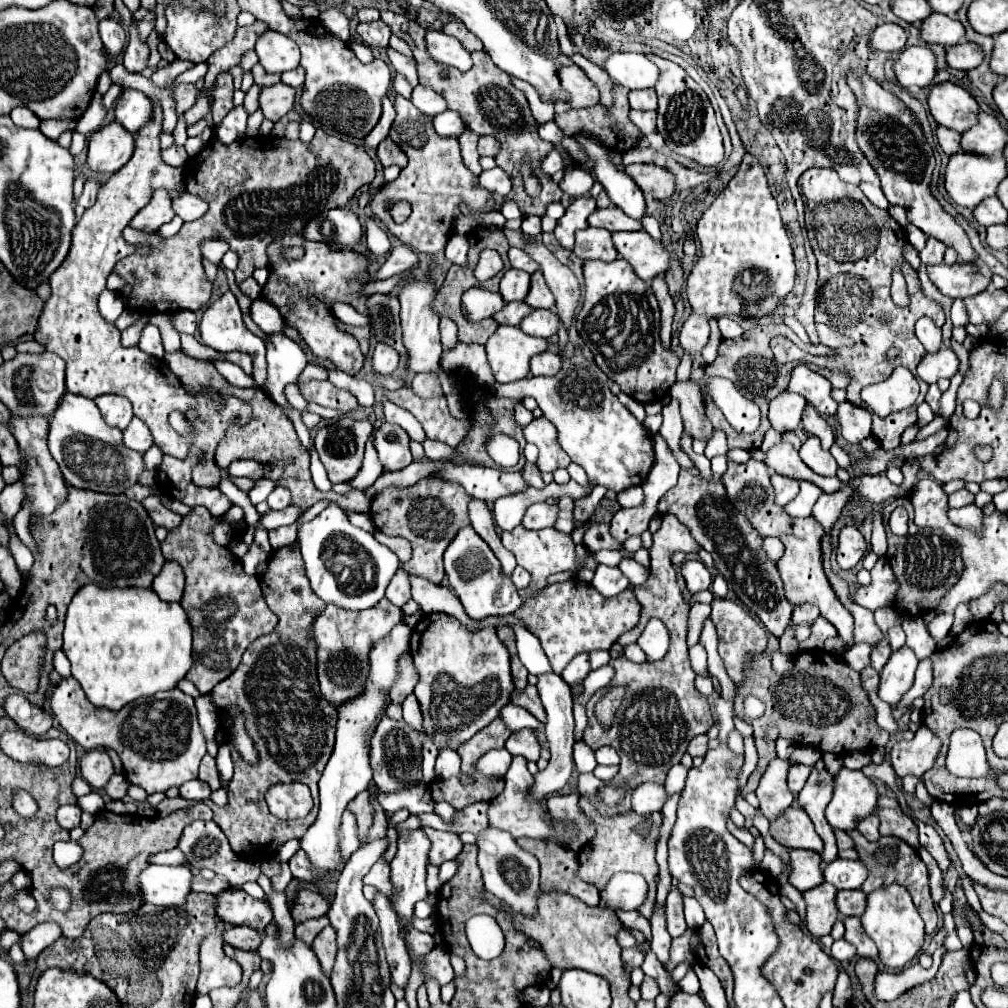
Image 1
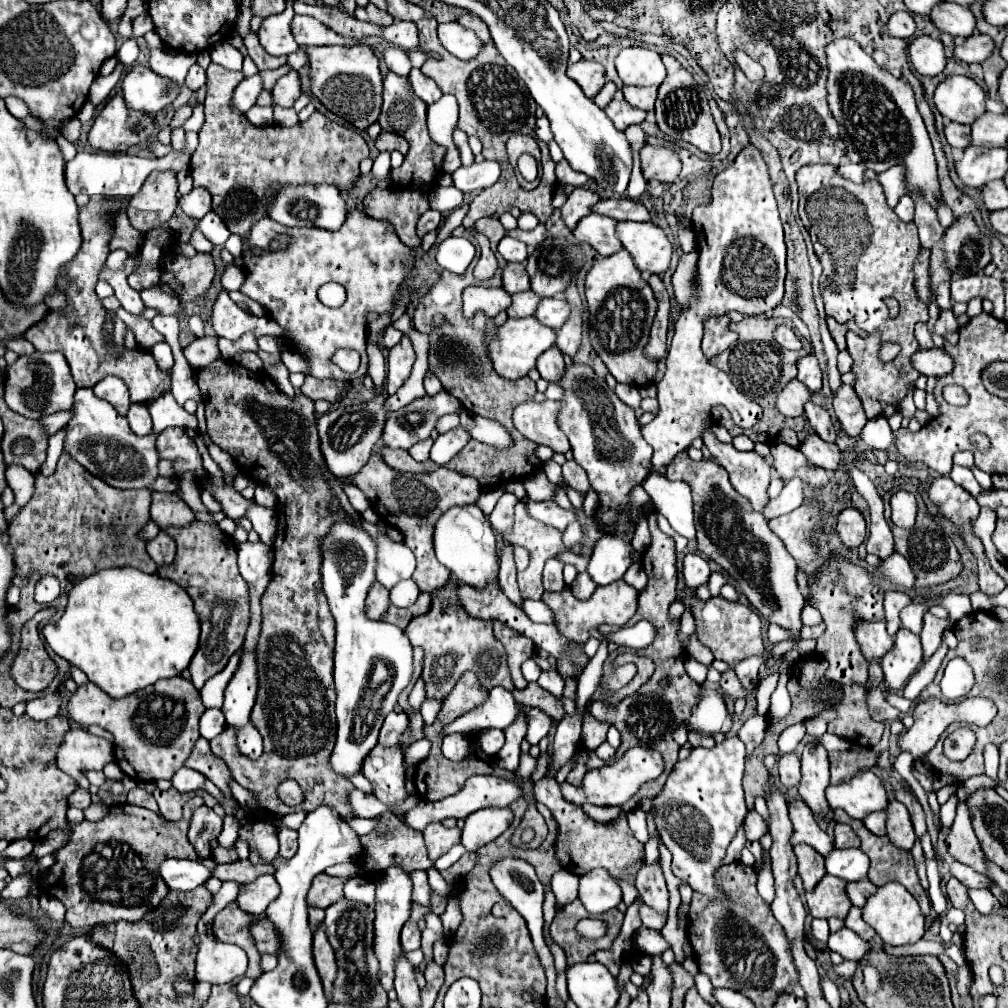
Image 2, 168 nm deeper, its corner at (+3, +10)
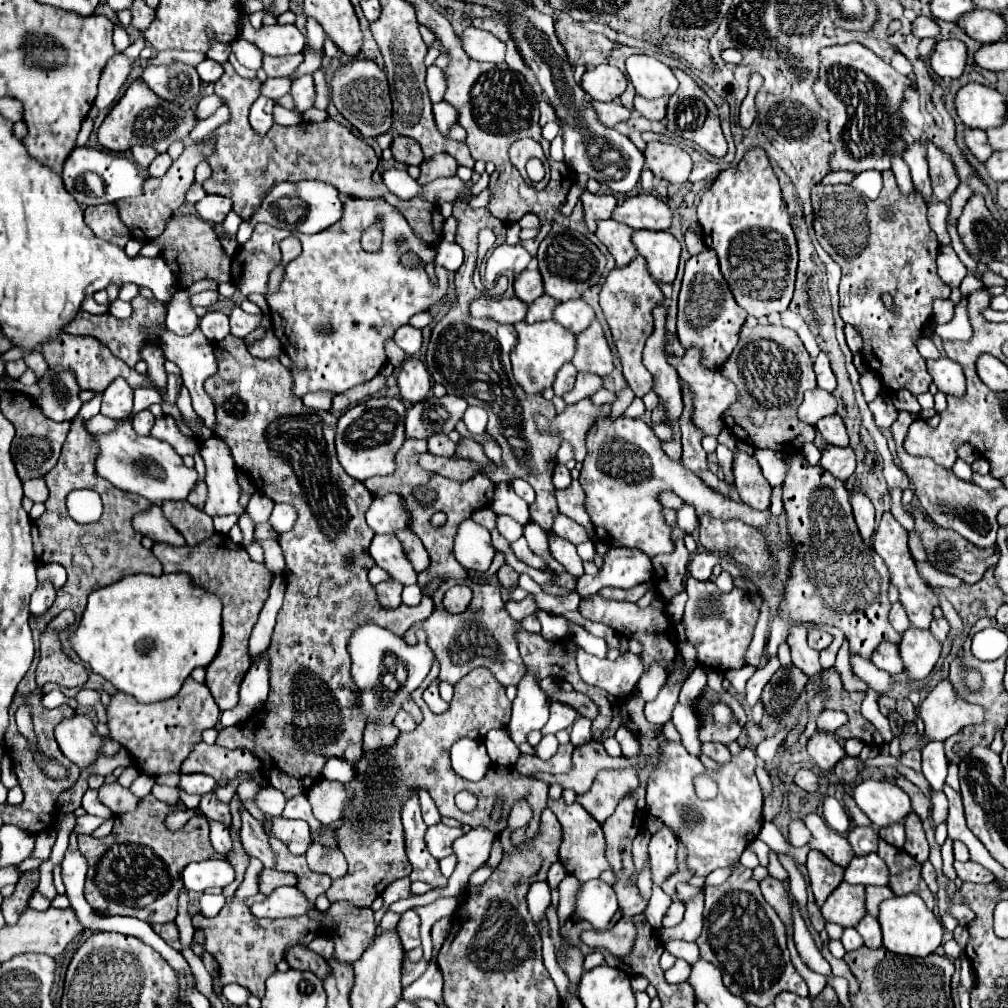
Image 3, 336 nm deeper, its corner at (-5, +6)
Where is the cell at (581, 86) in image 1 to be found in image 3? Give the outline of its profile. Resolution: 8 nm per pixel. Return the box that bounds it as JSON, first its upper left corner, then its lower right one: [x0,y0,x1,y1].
[582,64,626,102]

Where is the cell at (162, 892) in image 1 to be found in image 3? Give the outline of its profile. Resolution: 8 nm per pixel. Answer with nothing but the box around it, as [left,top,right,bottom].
[182,860,234,892]

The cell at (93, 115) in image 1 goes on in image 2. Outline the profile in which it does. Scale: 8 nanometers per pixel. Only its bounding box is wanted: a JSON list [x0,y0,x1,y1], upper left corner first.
[88,62,124,106]

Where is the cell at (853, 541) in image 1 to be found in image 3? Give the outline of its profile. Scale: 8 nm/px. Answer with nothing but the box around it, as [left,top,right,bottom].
[850,492,874,542]

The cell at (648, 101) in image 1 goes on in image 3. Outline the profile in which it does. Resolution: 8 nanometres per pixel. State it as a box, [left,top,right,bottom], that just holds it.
[634,96,666,120]

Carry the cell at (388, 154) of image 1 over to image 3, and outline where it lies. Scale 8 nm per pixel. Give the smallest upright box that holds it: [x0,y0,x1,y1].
[392,136,424,166]

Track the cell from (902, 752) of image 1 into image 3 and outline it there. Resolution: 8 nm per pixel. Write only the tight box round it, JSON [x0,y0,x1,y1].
[920,680,984,740]

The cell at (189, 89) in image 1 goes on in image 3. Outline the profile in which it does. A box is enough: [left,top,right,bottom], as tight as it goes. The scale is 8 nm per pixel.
[196,58,222,84]

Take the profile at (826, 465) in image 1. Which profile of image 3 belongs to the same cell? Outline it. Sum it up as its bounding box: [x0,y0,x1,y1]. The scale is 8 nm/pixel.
[820,446,856,482]

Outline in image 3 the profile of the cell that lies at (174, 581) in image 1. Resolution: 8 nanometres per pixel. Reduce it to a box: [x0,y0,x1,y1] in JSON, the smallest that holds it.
[132,504,186,546]

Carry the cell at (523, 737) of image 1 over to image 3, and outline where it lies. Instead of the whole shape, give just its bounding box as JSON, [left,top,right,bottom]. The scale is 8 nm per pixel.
[542,700,580,734]

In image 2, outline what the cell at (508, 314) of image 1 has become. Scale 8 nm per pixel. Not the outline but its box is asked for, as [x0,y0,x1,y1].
[506,290,540,318]

